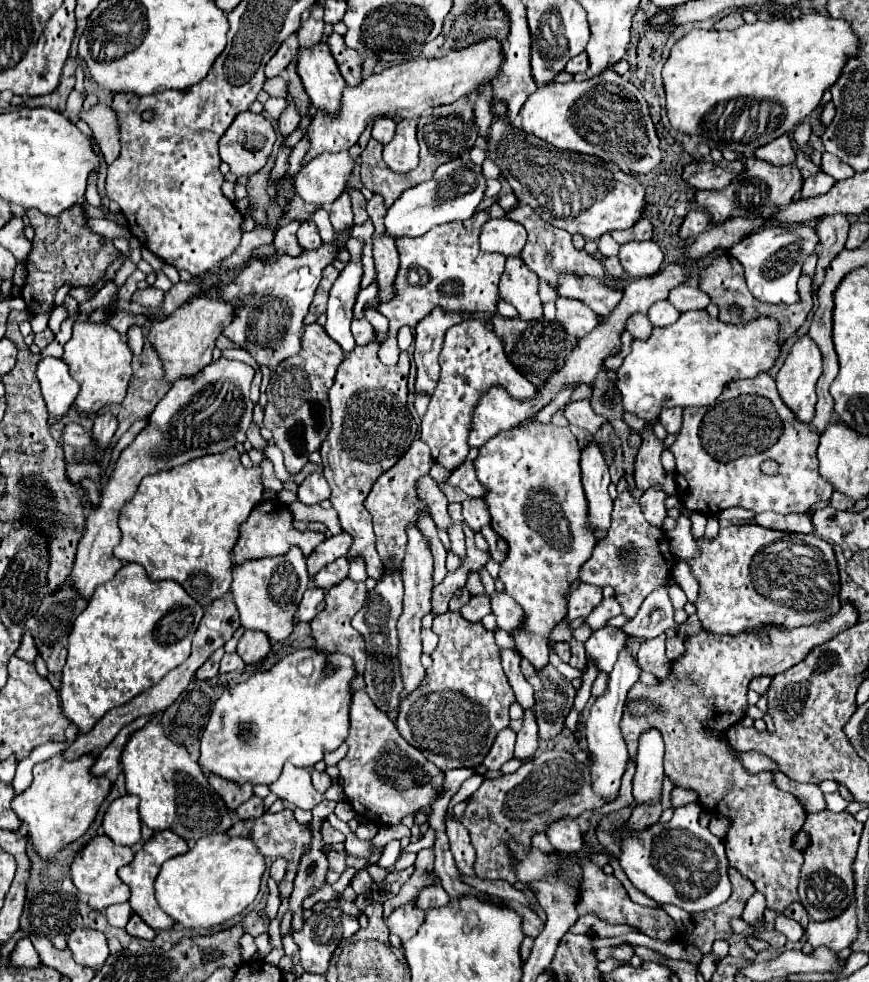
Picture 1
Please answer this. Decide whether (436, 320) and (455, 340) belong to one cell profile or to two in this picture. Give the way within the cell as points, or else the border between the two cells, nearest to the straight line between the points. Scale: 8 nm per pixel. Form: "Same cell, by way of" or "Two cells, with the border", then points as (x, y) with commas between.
Two cells, with the border (434, 391), (435, 385), (437, 385), (439, 380), (441, 370), (439, 355), (446, 332), (452, 326), (461, 324), (466, 320), (471, 320), (476, 316)

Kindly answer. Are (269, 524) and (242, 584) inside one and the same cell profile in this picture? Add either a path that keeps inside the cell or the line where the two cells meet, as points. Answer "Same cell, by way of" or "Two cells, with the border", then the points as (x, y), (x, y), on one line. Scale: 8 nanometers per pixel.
Two cells, with the border (233, 565), (244, 564), (248, 560), (279, 556), (285, 554), (295, 545), (301, 547), (304, 556), (307, 557)

